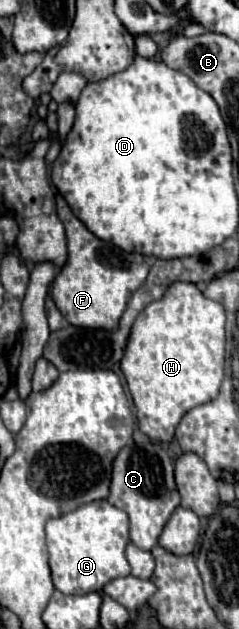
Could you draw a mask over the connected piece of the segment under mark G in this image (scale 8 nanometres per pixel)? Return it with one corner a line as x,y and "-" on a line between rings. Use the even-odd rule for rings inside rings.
106,500
88,502
76,510
50,518
46,522
46,546
50,554
50,572
56,590
66,595
101,591
114,578
128,576
124,548
128,544
128,514

